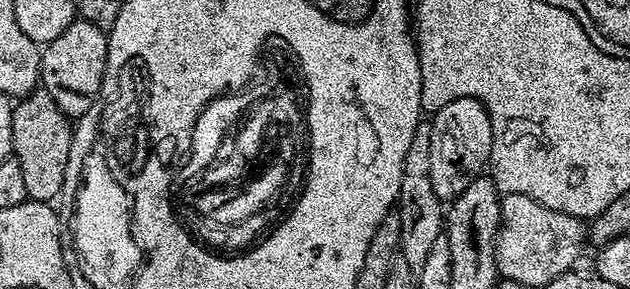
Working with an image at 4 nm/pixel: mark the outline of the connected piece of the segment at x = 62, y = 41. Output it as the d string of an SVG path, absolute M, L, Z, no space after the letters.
M77 21L71 23L62 33L62 37L54 37L42 51L40 56L40 83L43 90L54 97L58 109L69 117L87 116L96 102L96 94L104 80L104 70L108 60L108 37L105 28Z

